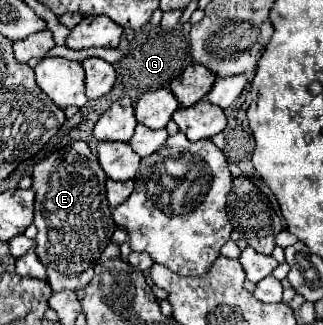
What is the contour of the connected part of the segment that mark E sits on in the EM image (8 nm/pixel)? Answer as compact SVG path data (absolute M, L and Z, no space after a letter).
M85 141L69 143L39 161L33 169L33 191L37 193L35 225L39 231L35 251L39 261L47 267L47 279L53 291L83 289L91 281L93 265L99 261L103 247L115 231L115 221L105 197L105 181L107 175Z

